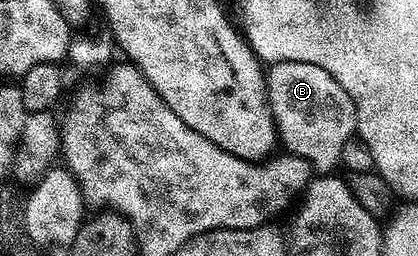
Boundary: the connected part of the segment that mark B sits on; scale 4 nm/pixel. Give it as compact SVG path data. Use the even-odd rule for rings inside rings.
M282 61L267 68L268 104L276 121L279 140L289 152L302 157L313 172L332 173L341 166L342 149L356 135L356 100L313 63Z

